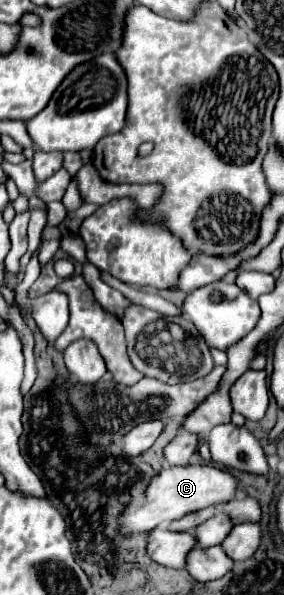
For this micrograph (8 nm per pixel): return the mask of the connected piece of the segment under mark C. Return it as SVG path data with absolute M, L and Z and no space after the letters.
M210 463L200 465L186 465L186 467L164 467L162 475L152 479L146 491L146 505L128 505L126 511L120 515L120 531L124 535L132 535L136 531L152 531L158 525L168 525L188 513L206 509L210 505L222 505L234 499L238 489L238 481L226 469L214 467Z

